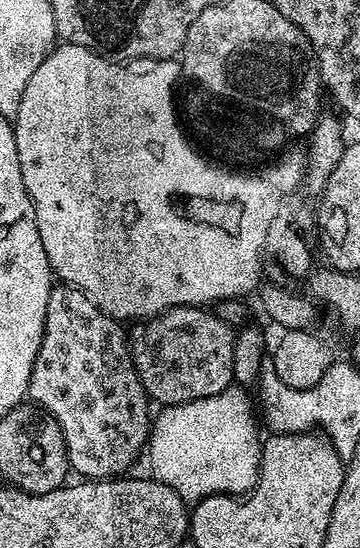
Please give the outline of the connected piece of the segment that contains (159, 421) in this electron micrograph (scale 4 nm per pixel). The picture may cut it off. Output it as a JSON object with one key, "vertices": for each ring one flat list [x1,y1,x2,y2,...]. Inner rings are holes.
{"vertices":[[230,385,215,397,203,397,186,403,165,405,156,412,151,423,147,444,147,459,152,478,175,489,186,501,205,499,208,495,231,495,244,497,257,485,261,472,261,448,263,435,257,432,257,419,253,416,250,392,240,385]]}

